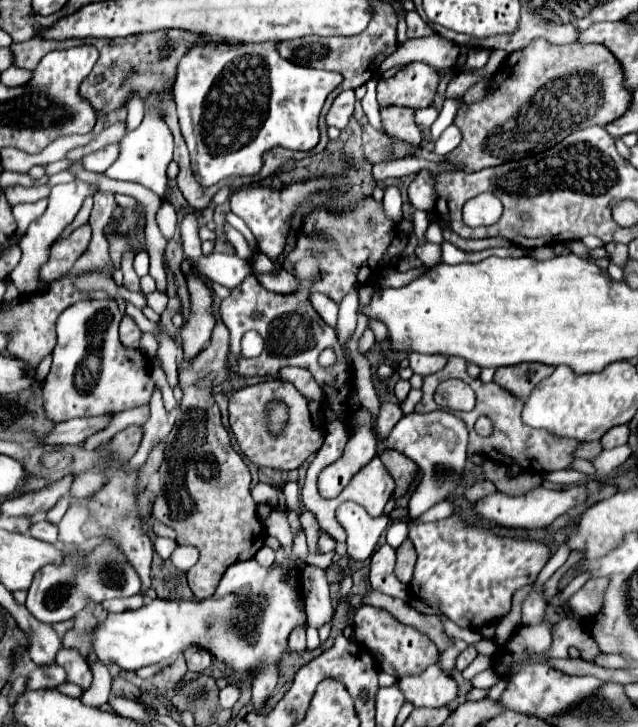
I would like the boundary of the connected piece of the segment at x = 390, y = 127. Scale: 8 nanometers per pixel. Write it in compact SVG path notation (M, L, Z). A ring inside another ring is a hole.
M380 107L382 117L382 129L386 135L402 139L410 145L420 147L422 145L422 133L418 125L414 123L414 111L408 107Z

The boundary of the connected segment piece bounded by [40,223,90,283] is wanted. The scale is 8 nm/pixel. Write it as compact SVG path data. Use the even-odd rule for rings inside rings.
M88 223L78 227L68 239L58 239L50 247L50 257L40 269L40 279L48 281L48 283L62 279L72 269L76 259L84 253L88 243L90 243L90 225Z

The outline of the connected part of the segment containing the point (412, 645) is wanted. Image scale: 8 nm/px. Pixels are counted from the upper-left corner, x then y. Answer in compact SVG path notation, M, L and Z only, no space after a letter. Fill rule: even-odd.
M358 607L354 615L354 637L378 655L384 673L396 679L402 679L406 675L418 675L418 629L400 623L386 609Z

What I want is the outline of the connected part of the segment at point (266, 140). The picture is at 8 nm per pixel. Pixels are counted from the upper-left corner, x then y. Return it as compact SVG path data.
M232 43L234 47L196 47L192 49L178 65L178 77L174 83L174 101L178 105L178 117L180 117L180 127L182 127L182 135L188 147L191 158L191 167L195 176L198 177L200 183L218 183L226 177L244 177L244 175L254 175L260 171L262 167L262 153L280 145L286 149L300 149L300 151L310 151L314 149L314 145L318 143L318 115L320 109L328 97L328 93L332 93L340 83L342 83L342 75L336 71L324 71L324 69L312 69L312 67L300 67L294 65L286 59L280 59L276 55L276 43L260 43L260 45L248 45L248 43Z

